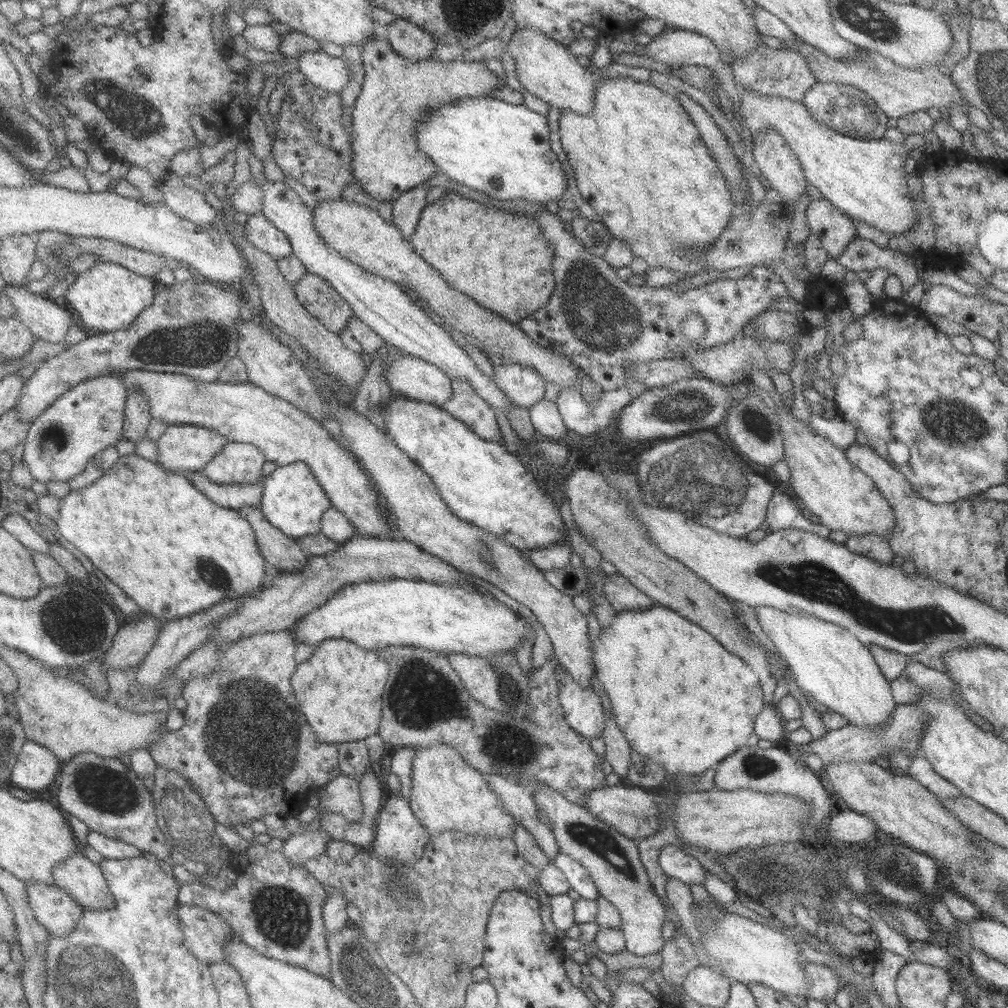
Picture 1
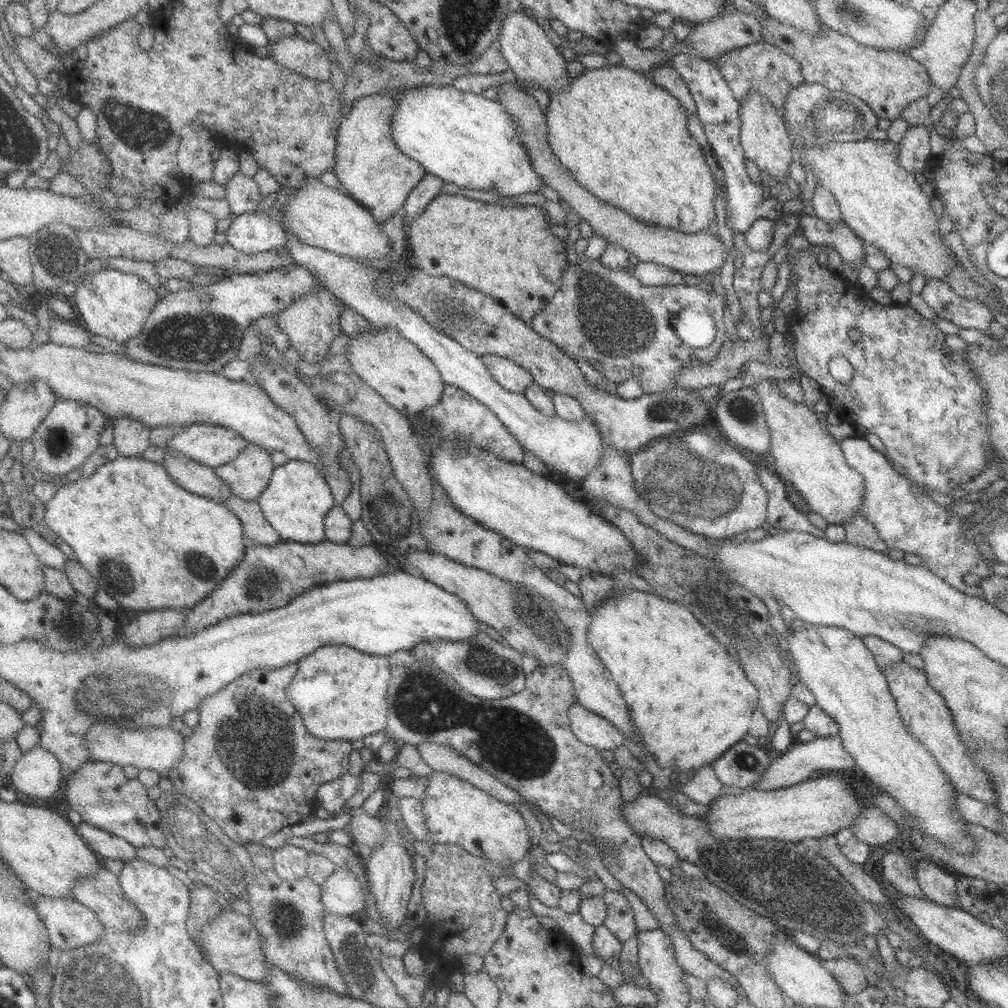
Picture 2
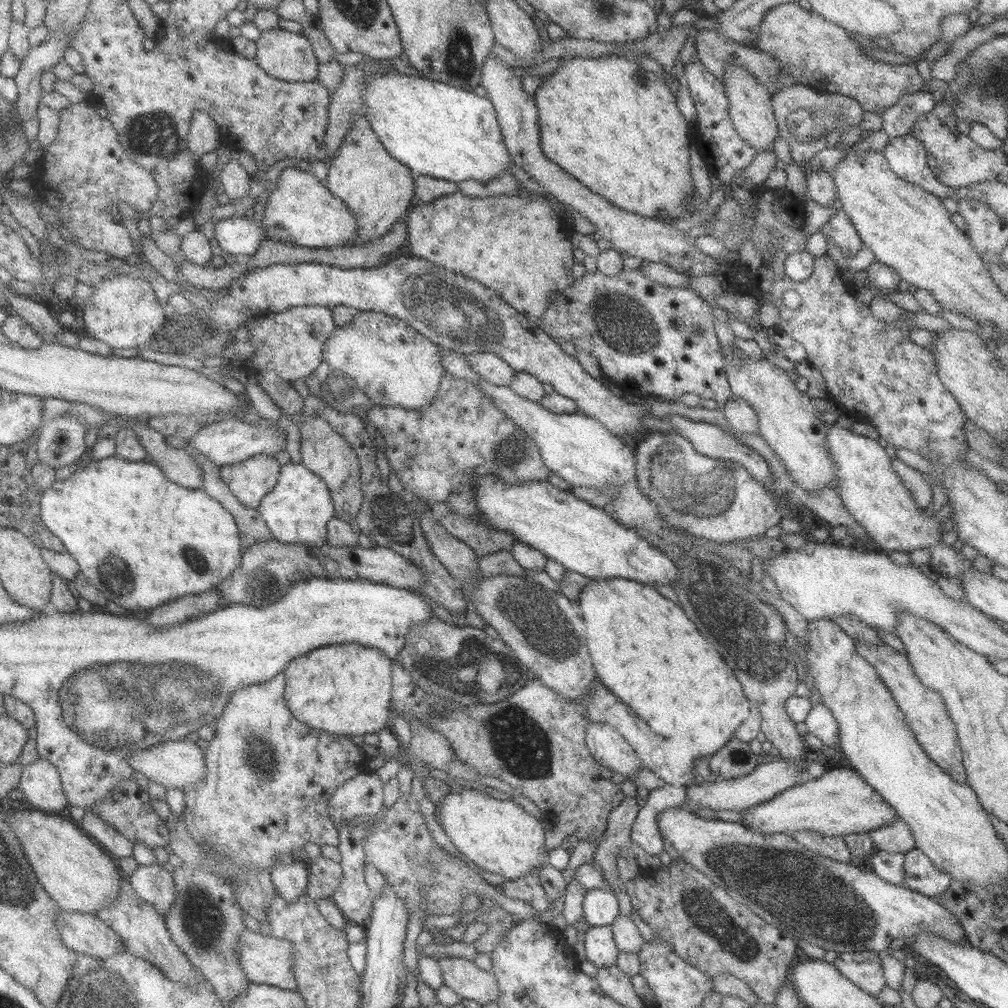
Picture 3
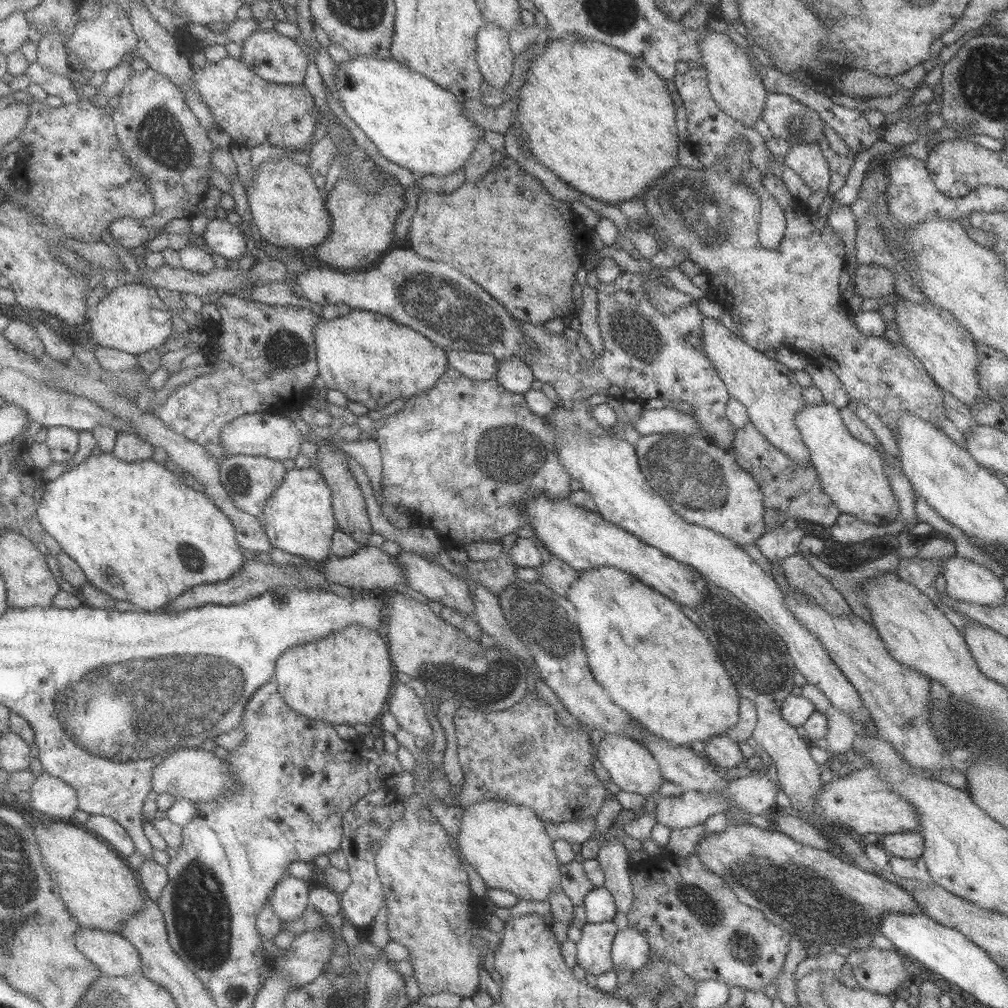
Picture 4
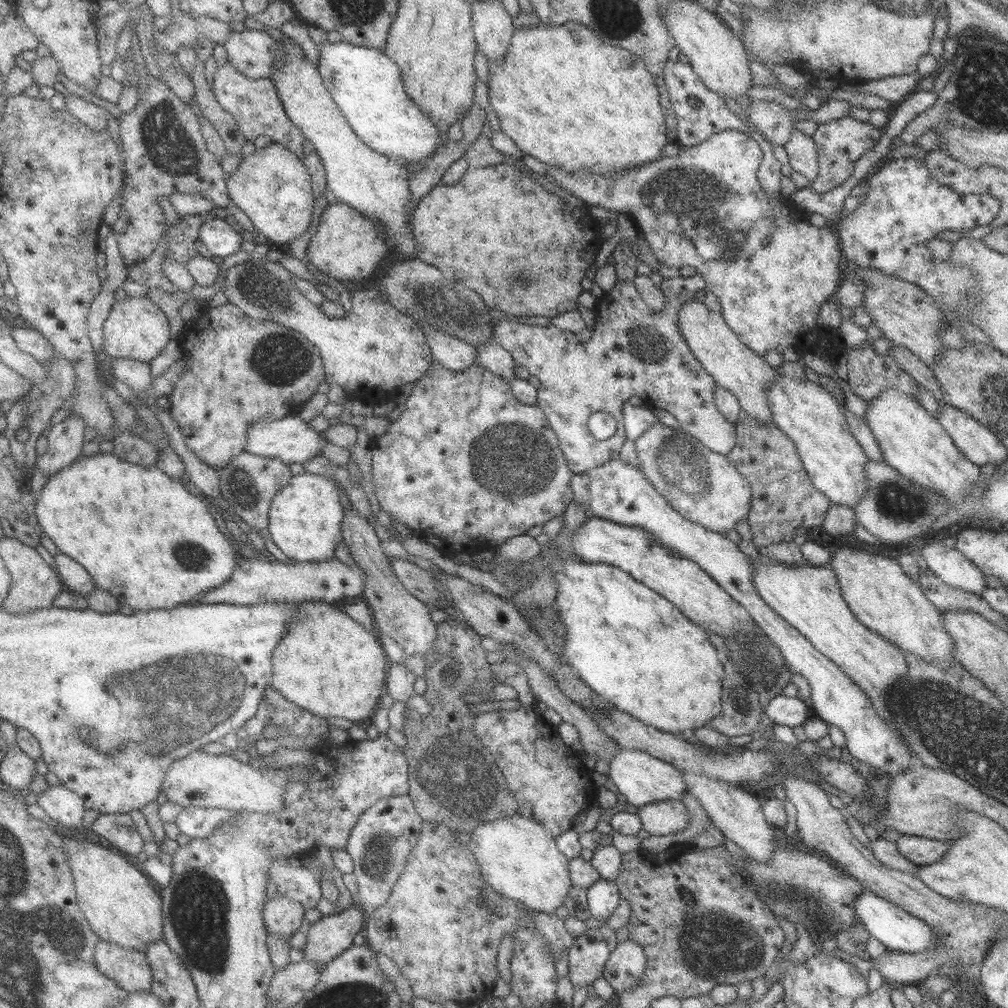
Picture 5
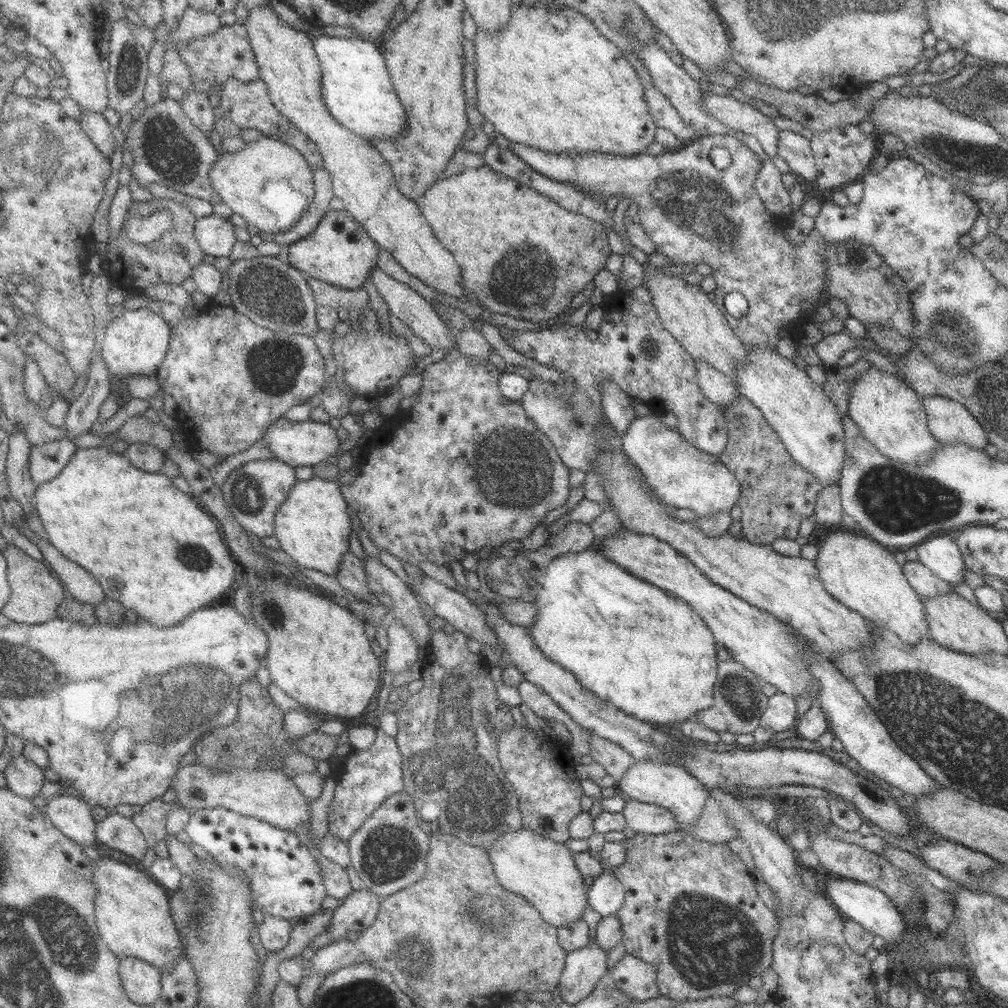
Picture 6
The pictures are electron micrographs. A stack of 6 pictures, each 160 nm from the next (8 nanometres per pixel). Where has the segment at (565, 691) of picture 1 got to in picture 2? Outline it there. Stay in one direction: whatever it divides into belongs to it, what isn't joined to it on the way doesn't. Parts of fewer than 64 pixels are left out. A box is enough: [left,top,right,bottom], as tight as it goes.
[569,701,626,750]

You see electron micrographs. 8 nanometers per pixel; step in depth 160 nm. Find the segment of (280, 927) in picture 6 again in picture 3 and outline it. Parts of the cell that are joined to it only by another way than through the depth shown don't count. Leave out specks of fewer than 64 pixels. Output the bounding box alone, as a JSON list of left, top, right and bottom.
[273,856,309,902]

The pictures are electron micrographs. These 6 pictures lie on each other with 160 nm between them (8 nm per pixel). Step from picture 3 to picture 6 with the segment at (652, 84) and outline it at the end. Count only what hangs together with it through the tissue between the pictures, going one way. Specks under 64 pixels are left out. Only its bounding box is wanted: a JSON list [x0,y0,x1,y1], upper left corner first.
[474,3,657,155]

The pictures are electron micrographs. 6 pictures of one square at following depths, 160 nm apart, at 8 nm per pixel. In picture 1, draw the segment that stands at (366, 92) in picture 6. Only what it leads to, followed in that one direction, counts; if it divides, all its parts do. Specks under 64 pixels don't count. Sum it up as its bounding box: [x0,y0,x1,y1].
[414,96,565,207]

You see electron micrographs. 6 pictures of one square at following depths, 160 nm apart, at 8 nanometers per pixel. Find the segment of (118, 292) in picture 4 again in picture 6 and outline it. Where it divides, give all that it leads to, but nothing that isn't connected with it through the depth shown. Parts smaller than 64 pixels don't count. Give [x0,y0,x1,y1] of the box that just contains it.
[102,307,173,380]

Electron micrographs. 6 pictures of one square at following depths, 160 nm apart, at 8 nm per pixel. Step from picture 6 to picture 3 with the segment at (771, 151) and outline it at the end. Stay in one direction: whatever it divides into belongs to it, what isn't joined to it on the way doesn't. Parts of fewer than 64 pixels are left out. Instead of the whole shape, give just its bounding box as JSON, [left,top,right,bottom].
[771,84,864,164]

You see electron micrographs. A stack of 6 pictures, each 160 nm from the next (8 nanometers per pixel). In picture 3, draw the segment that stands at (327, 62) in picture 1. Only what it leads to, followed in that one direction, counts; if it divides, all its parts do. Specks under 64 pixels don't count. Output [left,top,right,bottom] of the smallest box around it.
[257,28,320,82]

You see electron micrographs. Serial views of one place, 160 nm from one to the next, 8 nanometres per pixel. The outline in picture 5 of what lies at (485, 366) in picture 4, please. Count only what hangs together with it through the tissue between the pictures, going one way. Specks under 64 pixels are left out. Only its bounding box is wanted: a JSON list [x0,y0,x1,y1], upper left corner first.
[420,325,477,371]

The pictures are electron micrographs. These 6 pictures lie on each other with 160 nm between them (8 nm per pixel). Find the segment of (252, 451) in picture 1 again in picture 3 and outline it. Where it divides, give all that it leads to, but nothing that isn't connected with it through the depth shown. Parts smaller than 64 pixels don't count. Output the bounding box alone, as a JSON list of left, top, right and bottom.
[221,454,282,509]

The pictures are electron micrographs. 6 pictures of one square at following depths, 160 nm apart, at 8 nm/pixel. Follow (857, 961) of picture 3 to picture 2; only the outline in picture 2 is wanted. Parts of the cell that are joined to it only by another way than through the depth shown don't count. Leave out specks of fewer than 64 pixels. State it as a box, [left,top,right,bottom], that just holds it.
[821,955,869,996]

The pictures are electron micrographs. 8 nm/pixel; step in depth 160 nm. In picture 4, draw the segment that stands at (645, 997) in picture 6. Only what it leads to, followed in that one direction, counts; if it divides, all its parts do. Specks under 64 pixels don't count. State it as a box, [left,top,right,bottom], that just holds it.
[611,927,650,972]

